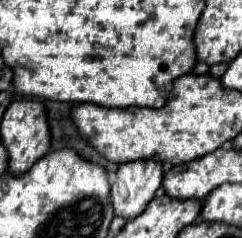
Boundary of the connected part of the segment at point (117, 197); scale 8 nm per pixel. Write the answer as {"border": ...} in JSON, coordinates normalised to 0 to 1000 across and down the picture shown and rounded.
{"border":[[[562,672],[537,689],[504,689],[479,739],[488,756],[455,798],[471,899],[545,924],[587,899],[603,857],[636,832],[636,807],[669,765],[678,706],[636,672]]]}

